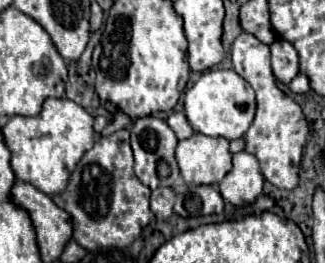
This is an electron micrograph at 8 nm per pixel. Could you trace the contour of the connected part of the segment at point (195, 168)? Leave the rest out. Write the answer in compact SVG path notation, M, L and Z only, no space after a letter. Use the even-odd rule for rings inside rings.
M193 133L189 139L179 141L175 157L185 183L217 185L231 171L229 141Z

